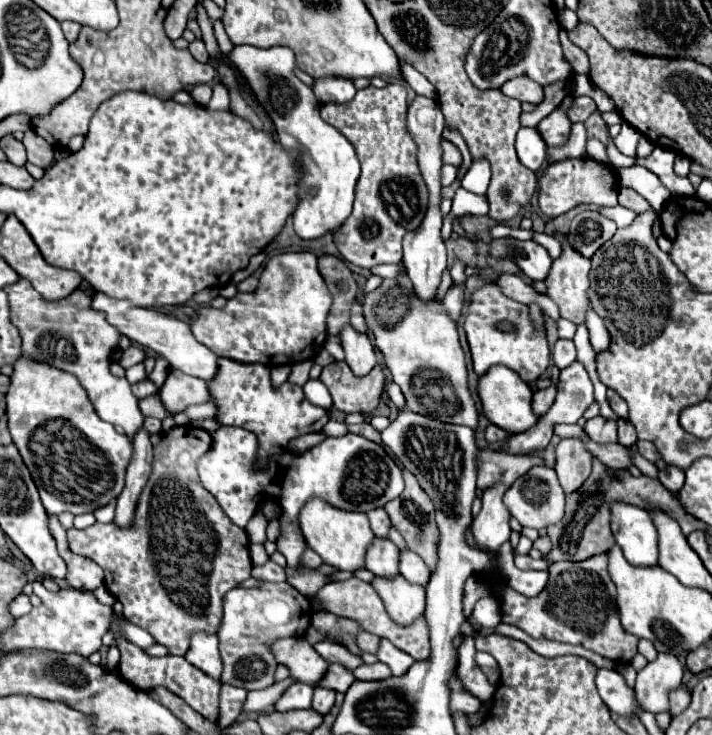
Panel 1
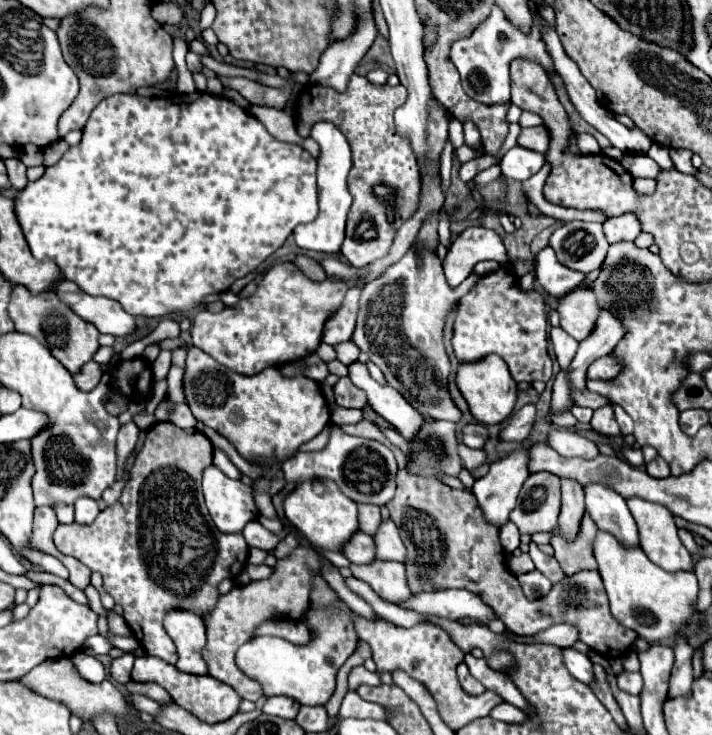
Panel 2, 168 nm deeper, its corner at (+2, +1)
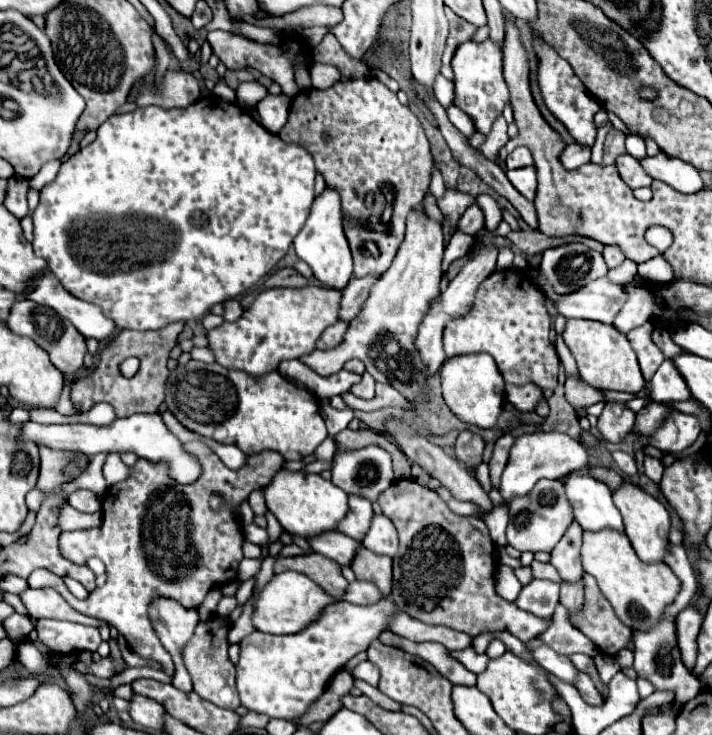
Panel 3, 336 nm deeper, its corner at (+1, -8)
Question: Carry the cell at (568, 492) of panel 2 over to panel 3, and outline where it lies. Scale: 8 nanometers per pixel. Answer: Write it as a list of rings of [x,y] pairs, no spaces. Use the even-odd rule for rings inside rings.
[[[573,521],[565,535],[561,537],[561,541],[551,551],[551,565],[559,571],[561,581],[577,581],[583,575],[581,541],[583,529],[577,521]]]

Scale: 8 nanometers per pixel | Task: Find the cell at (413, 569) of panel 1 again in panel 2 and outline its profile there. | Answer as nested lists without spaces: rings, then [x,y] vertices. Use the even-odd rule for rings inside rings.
[[[390,518],[380,522],[380,528],[374,534],[374,544],[376,544],[376,558],[396,560],[396,562],[406,560],[406,548],[402,544],[400,532]]]

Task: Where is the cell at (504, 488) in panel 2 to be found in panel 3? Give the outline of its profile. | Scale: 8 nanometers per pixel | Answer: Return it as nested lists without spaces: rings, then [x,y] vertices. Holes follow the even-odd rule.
[[[539,431],[539,433],[527,433],[517,437],[511,453],[509,453],[509,461],[507,467],[501,475],[499,481],[499,493],[503,497],[505,503],[509,503],[515,497],[523,497],[527,495],[535,483],[543,477],[547,479],[561,479],[563,475],[567,475],[569,471],[581,469],[589,463],[589,453],[587,449],[573,437],[565,435],[565,433],[547,433],[547,431]]]

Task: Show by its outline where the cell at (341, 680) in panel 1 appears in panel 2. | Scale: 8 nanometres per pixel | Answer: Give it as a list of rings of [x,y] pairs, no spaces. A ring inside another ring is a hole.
[[[356,666],[350,676],[348,676],[348,684],[352,690],[356,690],[360,684],[368,684],[368,686],[380,686],[380,676],[374,672],[368,672],[364,666]]]

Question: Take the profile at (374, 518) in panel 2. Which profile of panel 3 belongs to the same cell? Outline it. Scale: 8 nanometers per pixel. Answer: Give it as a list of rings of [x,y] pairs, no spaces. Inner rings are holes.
[[[349,497],[349,517],[345,517],[339,531],[343,531],[349,537],[357,537],[357,541],[363,541],[371,527],[373,515],[375,513],[369,501],[361,501],[361,497]]]

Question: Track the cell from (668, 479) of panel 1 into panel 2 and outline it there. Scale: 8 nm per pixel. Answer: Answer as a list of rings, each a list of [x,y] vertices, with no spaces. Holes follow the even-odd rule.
[[[660,456],[646,464],[646,472],[650,476],[654,476],[654,478],[668,478],[670,476],[670,468],[668,468],[668,464]]]

